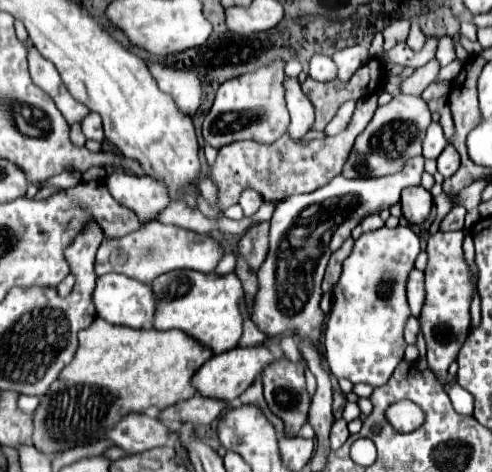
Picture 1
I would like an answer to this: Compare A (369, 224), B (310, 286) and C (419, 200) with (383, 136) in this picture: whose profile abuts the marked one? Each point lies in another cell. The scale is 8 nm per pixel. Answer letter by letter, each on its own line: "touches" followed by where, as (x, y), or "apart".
A: apart
B: touches (374, 176)
C: apart

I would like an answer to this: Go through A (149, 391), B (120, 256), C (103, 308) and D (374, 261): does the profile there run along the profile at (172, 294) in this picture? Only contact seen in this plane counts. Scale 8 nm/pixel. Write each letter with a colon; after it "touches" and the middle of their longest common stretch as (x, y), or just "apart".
A: touches (187, 335)
B: touches (180, 269)
C: touches (156, 302)
D: apart

